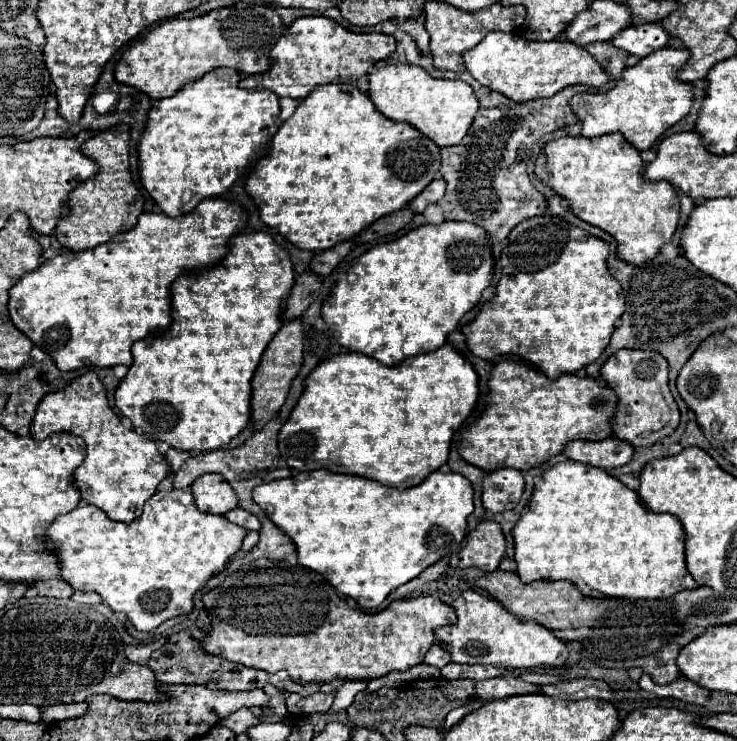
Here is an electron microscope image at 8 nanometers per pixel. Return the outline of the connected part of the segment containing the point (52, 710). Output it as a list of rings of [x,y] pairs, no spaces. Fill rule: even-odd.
[[[85,702],[79,704],[53,704],[53,706],[45,706],[41,712],[41,720],[45,724],[53,724],[53,722],[61,722],[61,720],[69,720],[69,718],[79,718],[83,716],[87,710]]]

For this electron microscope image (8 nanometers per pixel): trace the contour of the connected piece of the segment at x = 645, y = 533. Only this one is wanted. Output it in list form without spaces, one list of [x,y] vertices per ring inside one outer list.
[[[563,460],[557,466],[547,468],[541,476],[535,476],[535,488],[533,496],[529,500],[527,510],[519,518],[519,522],[513,528],[513,546],[515,546],[515,562],[517,562],[517,574],[523,582],[535,582],[535,580],[569,580],[573,582],[581,592],[593,598],[629,598],[629,600],[639,600],[639,598],[669,598],[681,590],[693,590],[697,588],[697,582],[691,578],[691,574],[685,568],[685,536],[683,536],[683,526],[681,522],[671,516],[671,514],[655,514],[639,502],[637,492],[629,490],[625,484],[621,484],[617,478],[609,476],[605,470],[599,468],[589,468],[585,464],[575,464],[575,460]]]

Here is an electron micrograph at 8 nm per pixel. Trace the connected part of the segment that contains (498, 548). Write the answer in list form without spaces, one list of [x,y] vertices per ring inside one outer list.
[[[493,520],[479,522],[475,530],[469,532],[467,542],[459,554],[449,560],[451,568],[479,568],[483,572],[493,572],[505,556],[505,536],[501,526]]]

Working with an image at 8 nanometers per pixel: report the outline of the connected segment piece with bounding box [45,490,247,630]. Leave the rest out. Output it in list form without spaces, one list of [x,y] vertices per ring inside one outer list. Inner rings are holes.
[[[189,490],[157,492],[145,504],[143,514],[135,522],[113,522],[97,506],[77,506],[69,514],[59,516],[47,530],[45,542],[59,558],[61,580],[71,584],[75,590],[97,592],[111,610],[123,612],[137,630],[153,630],[161,622],[187,614],[193,608],[193,594],[241,548],[247,530],[229,524],[223,516],[207,514],[197,510],[193,494]]]

